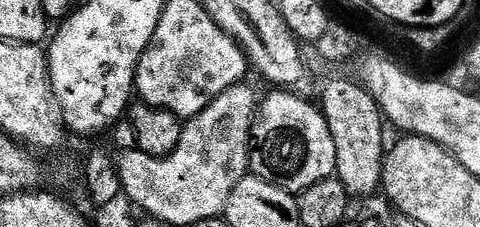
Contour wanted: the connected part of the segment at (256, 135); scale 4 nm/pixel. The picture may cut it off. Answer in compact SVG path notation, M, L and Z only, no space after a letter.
M270 93L267 97L261 98L260 104L256 110L254 118L254 128L250 130L250 167L249 172L253 176L264 179L276 187L280 187L285 193L299 194L312 187L312 183L320 183L324 179L335 176L336 173L336 143L332 143L332 131L328 131L326 117L322 114L321 108L317 104L309 105L302 97L297 97L294 93Z

